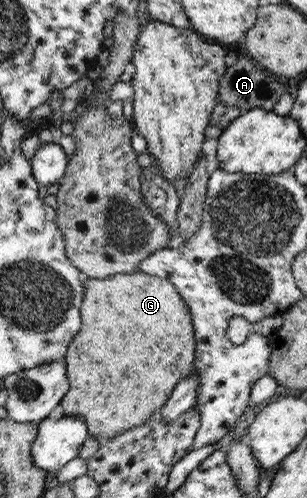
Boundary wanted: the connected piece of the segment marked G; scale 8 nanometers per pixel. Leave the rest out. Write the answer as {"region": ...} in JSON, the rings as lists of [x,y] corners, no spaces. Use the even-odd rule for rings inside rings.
{"region":[[[136,271],[104,279],[89,278],[86,286],[82,305],[84,329],[72,343],[68,355],[72,391],[63,399],[62,404],[65,416],[85,417],[91,435],[101,443],[141,426],[158,414],[161,407],[169,401],[174,387],[195,371],[198,341],[189,306],[168,279]]]}

